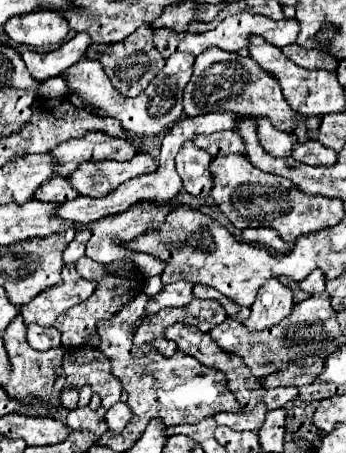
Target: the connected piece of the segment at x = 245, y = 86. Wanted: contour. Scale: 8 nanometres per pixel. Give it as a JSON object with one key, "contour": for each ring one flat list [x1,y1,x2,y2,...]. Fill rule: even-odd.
{"contour":[[210,48,196,58,192,80,184,90,184,114,194,118,208,112,244,112,250,116,264,116,276,128,292,132,292,116,300,116,292,112,288,104,284,104,280,84,272,80,266,72,256,68,256,62,248,56,248,52,220,52,218,48]]}

